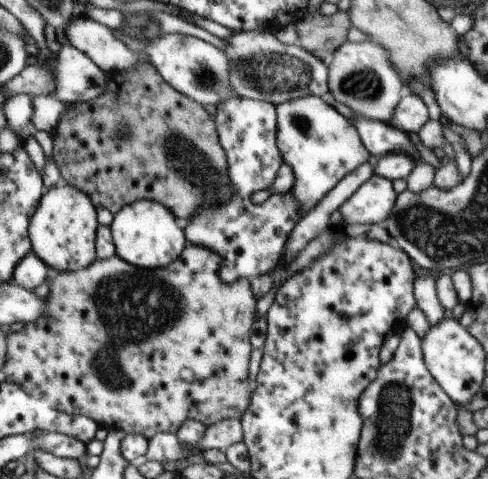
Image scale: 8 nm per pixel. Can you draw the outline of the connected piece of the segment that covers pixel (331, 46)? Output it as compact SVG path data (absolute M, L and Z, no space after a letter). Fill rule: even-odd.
M337 11L334 15L312 16L307 13L294 25L299 44L303 50L310 52L326 67L332 62L334 52L347 42L347 35L353 27L348 12Z

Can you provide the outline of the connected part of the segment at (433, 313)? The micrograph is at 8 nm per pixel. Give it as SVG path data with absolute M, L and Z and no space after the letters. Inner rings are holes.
M424 271L426 273L425 276L416 276L415 278L413 294L416 300L417 308L424 314L424 316L426 316L426 319L429 321L431 326L436 326L436 324L439 324L445 318L445 309L442 307L442 304L437 298L435 280L438 276L432 275L432 271Z

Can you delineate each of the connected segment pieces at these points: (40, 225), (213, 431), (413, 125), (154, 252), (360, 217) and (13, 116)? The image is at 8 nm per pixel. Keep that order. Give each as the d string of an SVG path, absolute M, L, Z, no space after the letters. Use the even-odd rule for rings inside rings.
M71 185L53 187L43 195L31 218L29 235L33 253L48 267L58 271L78 271L86 269L95 262L94 258L98 258L97 250L94 250L94 234L99 227L96 208L90 200L86 192Z
M225 419L216 425L206 427L202 440L196 445L184 445L185 447L197 447L201 450L220 450L222 453L234 444L243 441L243 427L241 420Z
M408 94L399 101L390 120L393 128L400 131L418 133L426 122L429 122L429 111L422 98Z
M141 199L128 203L118 213L109 226L115 255L128 265L142 269L164 269L183 255L186 238L182 228L176 224L174 212L162 203L149 199Z
M373 175L338 209L343 219L342 226L384 225L392 215L396 200L397 194L393 190L393 182L379 175Z
M20 94L3 105L7 126L20 136L22 145L26 137L33 136L31 124L34 95Z

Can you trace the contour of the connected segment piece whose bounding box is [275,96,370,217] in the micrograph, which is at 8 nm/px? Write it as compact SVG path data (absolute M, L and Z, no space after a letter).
M318 96L303 97L276 105L277 146L285 164L290 166L295 182L290 190L299 205L299 214L304 217L311 212L339 183L342 178L368 163L369 153L363 146L351 120L344 118L332 106Z

